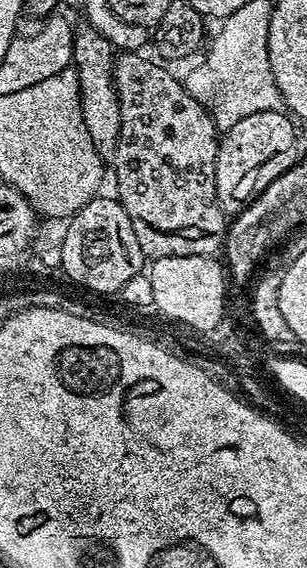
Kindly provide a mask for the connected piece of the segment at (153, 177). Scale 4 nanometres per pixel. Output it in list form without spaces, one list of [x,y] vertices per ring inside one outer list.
[[[121,51],[112,68],[121,110],[121,134],[110,165],[117,172],[115,199],[126,210],[145,257],[152,260],[175,256],[215,257],[223,249],[229,225],[216,193],[218,129],[208,109],[188,93],[181,77],[167,72],[163,63],[152,60],[139,51]]]

